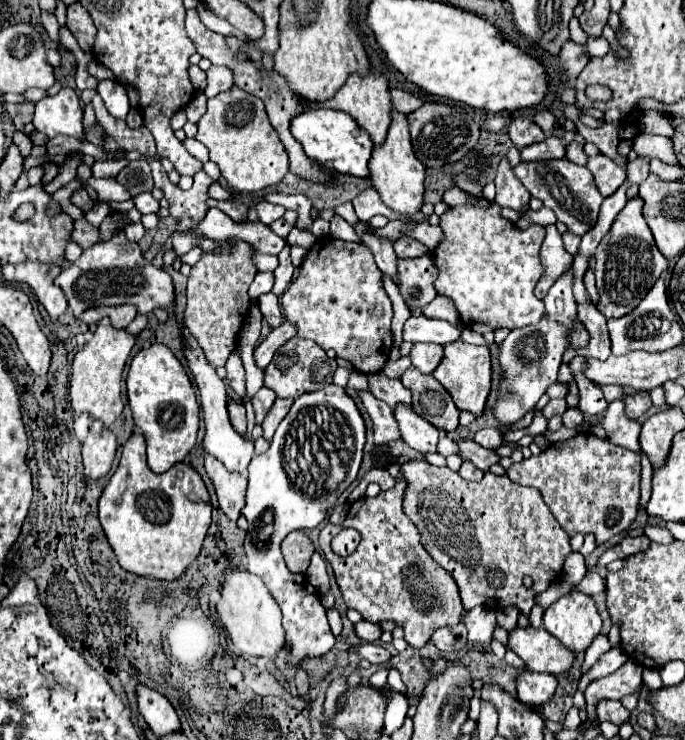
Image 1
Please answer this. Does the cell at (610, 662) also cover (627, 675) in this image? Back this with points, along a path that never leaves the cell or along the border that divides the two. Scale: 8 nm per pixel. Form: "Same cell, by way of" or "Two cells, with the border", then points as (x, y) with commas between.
Two cells, with the border (584, 693), (594, 680), (601, 678), (602, 674), (616, 672), (629, 659)

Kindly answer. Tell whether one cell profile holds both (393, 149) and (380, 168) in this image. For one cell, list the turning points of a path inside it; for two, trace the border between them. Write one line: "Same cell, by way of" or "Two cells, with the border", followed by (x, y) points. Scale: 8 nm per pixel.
Same cell, by way of (391, 163)

